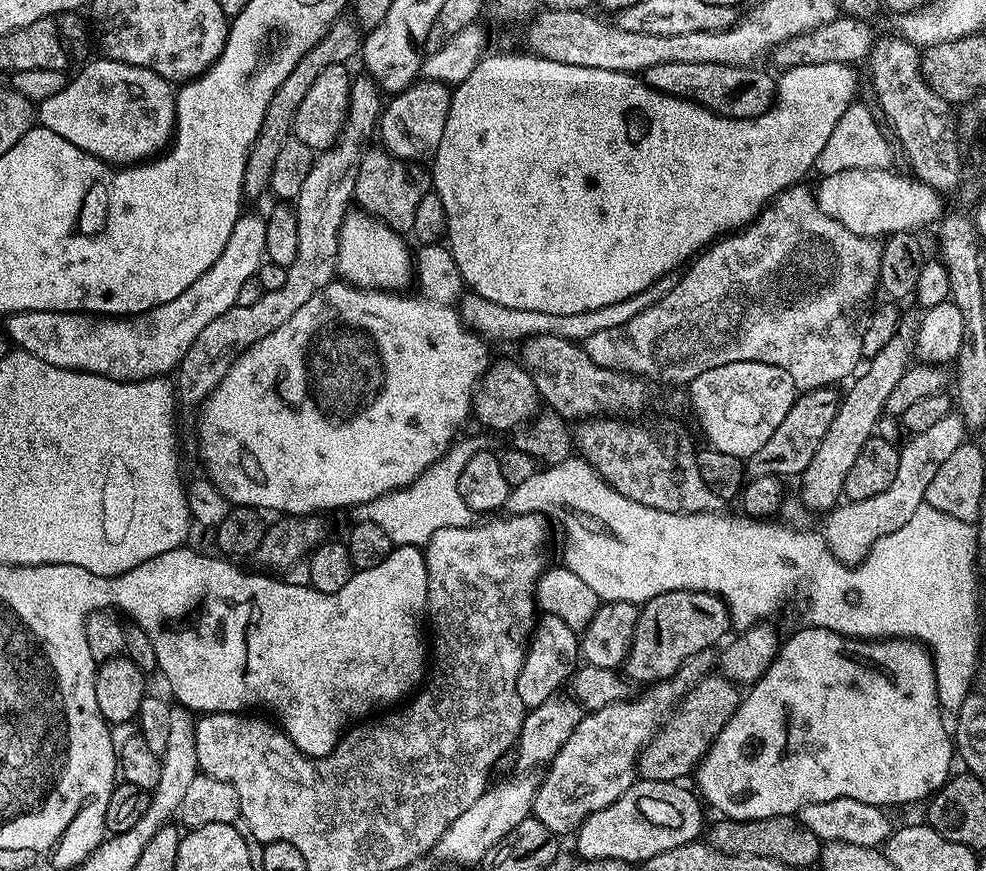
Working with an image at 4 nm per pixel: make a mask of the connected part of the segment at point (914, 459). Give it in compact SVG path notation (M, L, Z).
M956 414L938 418L934 426L909 435L909 440L900 448L898 475L894 482L890 482L890 486L886 486L886 490L882 490L882 494L874 494L874 498L841 502L827 513L828 521L822 525L822 531L834 558L845 562L859 562L866 558L870 546L878 542L878 538L894 534L898 526L910 522L914 510L918 510L918 506L924 503L926 486L930 486L934 474L938 474L940 467L946 463L946 458L950 458L950 454L954 454L958 446L966 443L964 435L964 422Z

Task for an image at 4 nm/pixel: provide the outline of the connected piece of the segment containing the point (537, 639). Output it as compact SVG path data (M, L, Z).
M544 614L539 617L538 623L532 630L528 641L528 653L524 655L522 670L518 674L516 689L518 698L522 698L525 710L542 706L546 698L557 695L560 688L569 683L581 663L580 637L562 618Z

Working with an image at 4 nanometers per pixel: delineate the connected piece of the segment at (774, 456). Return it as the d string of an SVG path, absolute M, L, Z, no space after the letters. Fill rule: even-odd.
M832 386L825 388L812 388L808 392L800 392L797 395L794 406L790 406L790 414L782 418L778 430L770 434L759 450L754 450L752 456L747 457L746 472L753 476L779 476L781 478L795 477L804 472L806 466L810 466L822 438L826 438L826 430L830 430L830 422L834 422L834 414L838 414L841 393Z

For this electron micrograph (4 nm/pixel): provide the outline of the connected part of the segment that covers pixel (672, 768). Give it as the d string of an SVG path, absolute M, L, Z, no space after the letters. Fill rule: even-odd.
M703 676L672 709L652 741L640 751L639 779L680 782L685 779L683 776L691 777L700 767L700 761L708 753L718 734L722 734L722 726L726 726L726 722L734 718L741 699L741 689L727 676Z

